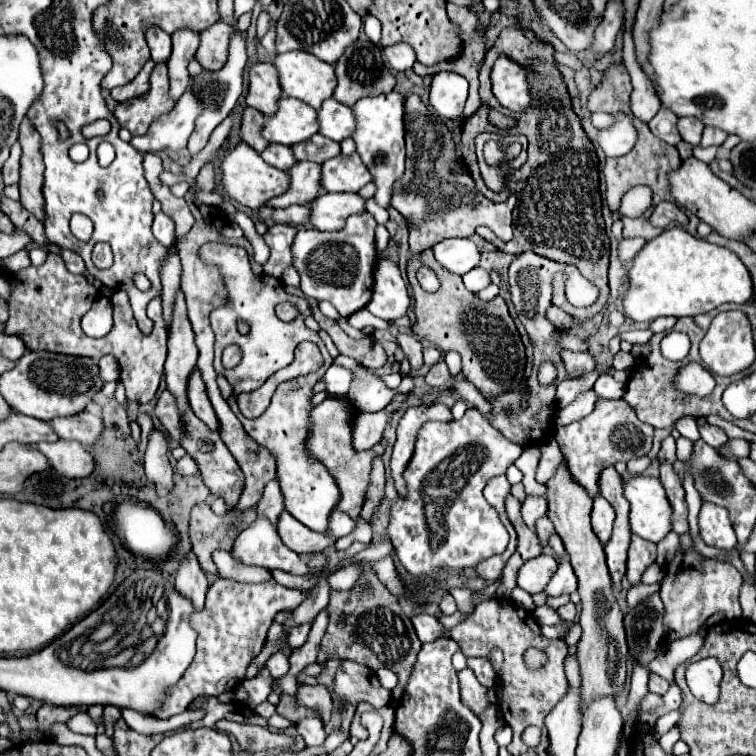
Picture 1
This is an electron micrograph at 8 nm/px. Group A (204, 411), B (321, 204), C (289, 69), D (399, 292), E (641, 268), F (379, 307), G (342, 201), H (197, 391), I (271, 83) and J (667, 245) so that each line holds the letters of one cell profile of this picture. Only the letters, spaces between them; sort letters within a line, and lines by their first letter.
A H
B G
C
D F
E J
I

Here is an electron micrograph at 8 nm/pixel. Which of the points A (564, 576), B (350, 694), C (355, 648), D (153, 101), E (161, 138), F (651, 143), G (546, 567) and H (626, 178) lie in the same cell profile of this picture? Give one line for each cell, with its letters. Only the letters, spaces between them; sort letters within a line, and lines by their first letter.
A
B
C
D
E
F H
G

